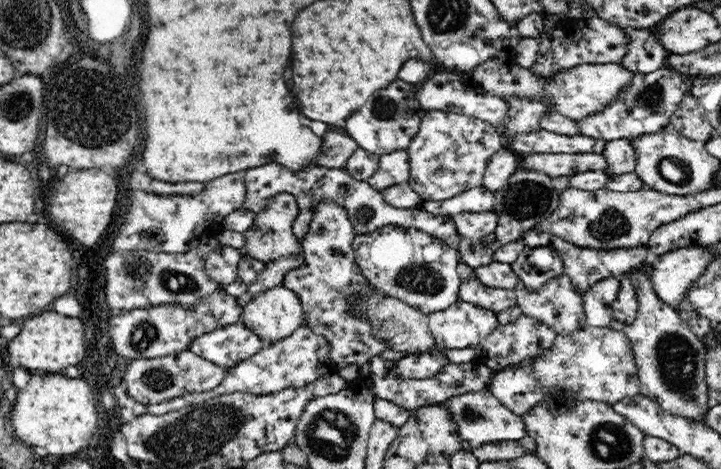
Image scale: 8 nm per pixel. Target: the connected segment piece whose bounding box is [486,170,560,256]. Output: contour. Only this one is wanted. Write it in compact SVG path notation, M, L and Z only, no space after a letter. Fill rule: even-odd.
M518 170L506 186L496 190L496 202L491 212L500 216L500 224L496 227L497 242L490 247L486 247L486 251L490 256L500 248L510 242L520 240L524 232L534 229L546 217L550 217L554 210L560 206L560 192L554 189L552 178L546 174L536 172L526 172Z

